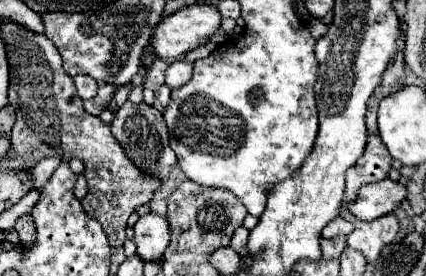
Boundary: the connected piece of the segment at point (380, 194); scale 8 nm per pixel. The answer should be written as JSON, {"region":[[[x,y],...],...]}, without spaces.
{"region":[[[392,179],[368,183],[358,191],[356,203],[352,203],[352,215],[360,221],[374,221],[392,213],[406,199],[406,187]]]}

